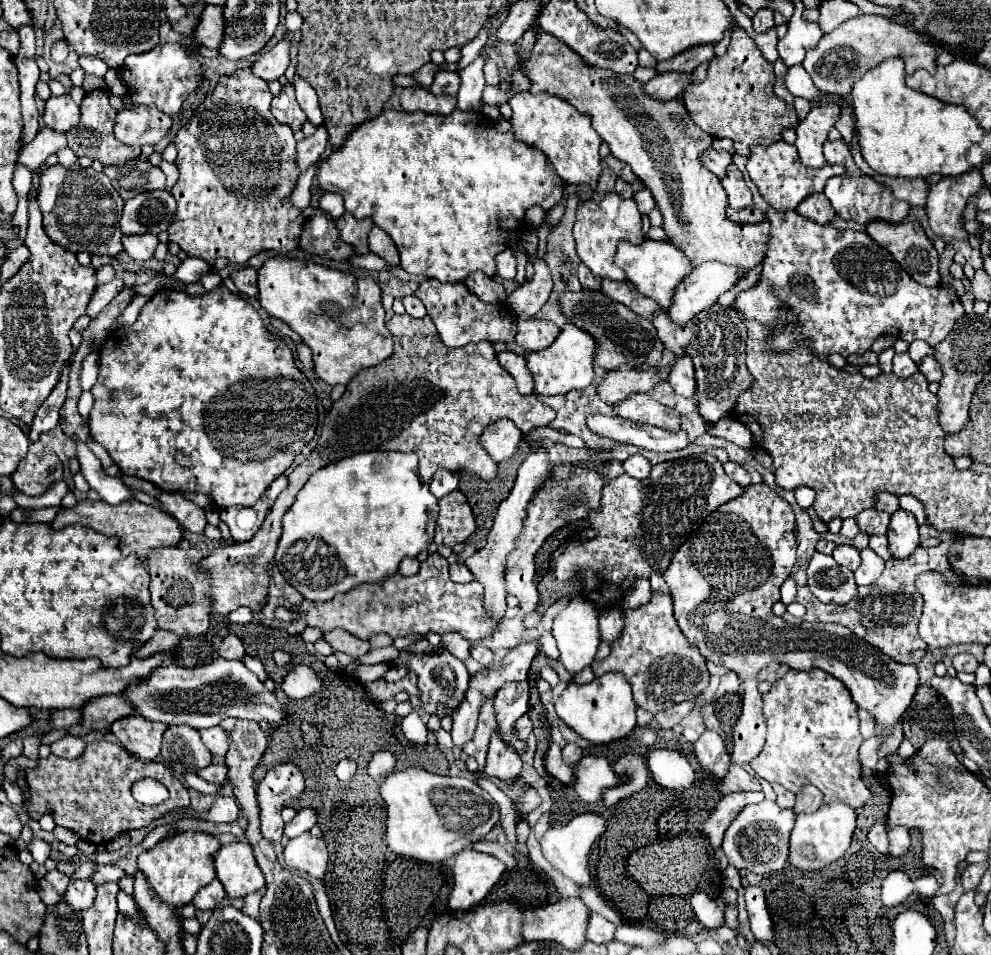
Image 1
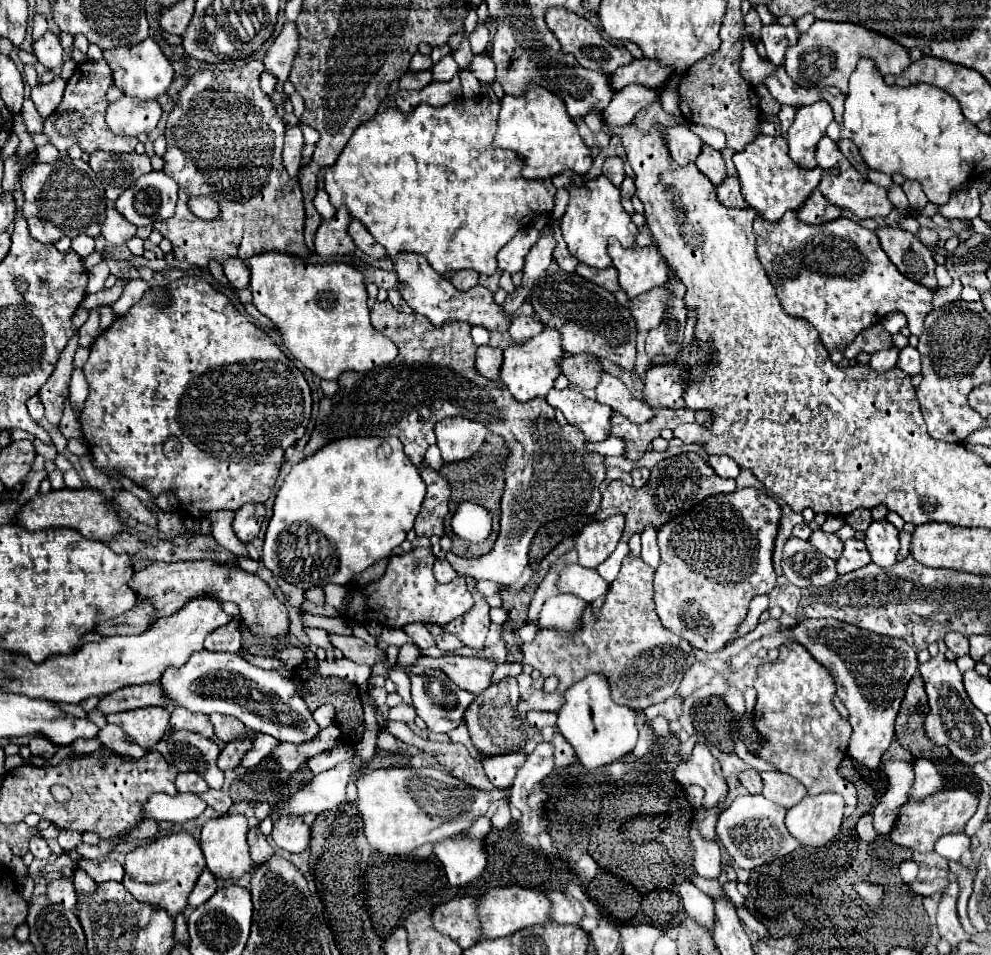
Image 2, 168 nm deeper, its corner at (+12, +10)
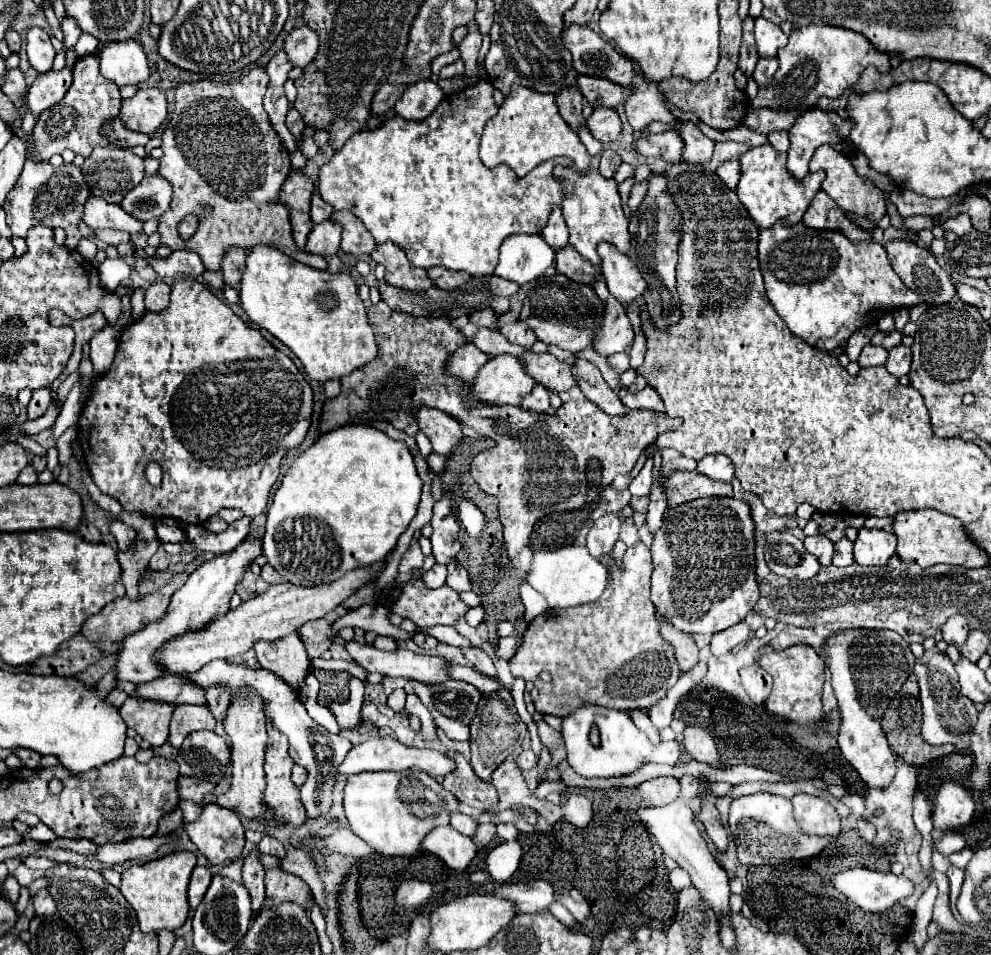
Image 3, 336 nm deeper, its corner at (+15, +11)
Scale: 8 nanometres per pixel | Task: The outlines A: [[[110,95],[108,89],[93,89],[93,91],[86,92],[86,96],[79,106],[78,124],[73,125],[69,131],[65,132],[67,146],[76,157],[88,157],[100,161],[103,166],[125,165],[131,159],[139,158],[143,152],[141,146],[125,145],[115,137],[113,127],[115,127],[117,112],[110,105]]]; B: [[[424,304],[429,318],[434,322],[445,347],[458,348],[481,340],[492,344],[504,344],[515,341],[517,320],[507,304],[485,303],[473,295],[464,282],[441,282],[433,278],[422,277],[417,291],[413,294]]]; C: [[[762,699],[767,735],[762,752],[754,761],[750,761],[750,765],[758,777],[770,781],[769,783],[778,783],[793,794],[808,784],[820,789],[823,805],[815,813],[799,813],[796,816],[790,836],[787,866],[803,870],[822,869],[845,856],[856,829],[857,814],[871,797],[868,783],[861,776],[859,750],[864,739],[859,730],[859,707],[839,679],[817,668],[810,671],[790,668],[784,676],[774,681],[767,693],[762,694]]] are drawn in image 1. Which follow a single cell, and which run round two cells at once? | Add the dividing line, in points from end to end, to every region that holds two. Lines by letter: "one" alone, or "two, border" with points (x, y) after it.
A: one
B: one
C: two, border (823, 804), (839, 799), (858, 812)

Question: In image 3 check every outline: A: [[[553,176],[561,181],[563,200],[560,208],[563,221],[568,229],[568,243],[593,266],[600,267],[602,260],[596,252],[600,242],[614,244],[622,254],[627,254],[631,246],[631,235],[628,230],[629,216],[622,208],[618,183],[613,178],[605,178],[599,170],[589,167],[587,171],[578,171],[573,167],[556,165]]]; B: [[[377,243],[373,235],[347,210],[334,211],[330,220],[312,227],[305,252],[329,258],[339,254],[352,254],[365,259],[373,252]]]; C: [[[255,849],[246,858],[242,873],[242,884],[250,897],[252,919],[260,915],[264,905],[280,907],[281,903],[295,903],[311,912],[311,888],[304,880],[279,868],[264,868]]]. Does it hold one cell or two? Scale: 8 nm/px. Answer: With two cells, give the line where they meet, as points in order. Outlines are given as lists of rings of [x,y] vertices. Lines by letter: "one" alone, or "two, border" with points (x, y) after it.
A: one
B: two, border (330, 220), (341, 228), (339, 242), (341, 253)
C: two, border (265, 869), (262, 878), (267, 903)

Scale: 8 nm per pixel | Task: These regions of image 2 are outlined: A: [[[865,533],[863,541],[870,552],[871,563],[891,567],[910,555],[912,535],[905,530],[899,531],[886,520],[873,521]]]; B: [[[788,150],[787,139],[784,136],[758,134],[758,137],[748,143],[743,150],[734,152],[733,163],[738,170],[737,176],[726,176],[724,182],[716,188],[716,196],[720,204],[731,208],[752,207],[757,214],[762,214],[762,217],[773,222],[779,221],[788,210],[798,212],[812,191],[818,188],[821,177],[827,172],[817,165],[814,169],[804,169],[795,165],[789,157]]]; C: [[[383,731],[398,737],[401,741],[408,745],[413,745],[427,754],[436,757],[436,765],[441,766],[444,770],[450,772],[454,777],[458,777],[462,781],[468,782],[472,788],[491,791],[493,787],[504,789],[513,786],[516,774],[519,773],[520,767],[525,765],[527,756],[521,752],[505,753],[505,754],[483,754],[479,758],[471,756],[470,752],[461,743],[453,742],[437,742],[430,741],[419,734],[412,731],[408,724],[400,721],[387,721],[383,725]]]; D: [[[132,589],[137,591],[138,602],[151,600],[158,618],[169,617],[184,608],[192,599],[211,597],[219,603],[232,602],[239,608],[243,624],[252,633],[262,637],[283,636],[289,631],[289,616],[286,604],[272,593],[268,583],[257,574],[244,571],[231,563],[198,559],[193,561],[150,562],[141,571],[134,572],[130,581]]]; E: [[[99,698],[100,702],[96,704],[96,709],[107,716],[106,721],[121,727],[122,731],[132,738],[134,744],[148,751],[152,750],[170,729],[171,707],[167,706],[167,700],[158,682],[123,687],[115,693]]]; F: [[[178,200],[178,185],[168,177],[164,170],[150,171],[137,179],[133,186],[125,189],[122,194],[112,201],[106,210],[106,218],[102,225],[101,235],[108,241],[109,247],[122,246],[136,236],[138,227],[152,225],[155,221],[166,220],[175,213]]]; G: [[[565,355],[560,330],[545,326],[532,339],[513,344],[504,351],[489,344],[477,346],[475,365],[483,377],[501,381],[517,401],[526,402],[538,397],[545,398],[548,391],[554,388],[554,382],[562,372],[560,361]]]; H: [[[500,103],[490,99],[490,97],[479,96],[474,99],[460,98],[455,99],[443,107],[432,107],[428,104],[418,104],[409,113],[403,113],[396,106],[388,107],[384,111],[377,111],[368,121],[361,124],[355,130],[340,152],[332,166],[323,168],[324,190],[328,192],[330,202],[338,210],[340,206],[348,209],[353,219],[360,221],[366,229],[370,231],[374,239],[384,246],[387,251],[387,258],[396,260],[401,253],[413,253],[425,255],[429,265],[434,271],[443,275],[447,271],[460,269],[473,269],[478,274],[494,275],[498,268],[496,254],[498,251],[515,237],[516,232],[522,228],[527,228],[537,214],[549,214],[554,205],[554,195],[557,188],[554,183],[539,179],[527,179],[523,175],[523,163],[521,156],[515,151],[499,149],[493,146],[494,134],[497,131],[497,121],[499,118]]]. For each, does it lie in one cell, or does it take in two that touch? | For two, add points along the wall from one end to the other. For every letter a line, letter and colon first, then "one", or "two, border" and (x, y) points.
A: two, border (899, 531), (897, 534), (899, 539), (898, 555), (895, 558), (897, 560)
B: two, border (737, 175), (743, 199), (748, 205)
C: two, border (479, 758), (478, 760), (485, 776), (493, 786)
D: one
E: two, border (167, 707), (150, 705), (106, 715)
F: two, border (110, 206), (124, 218), (136, 228)
G: two, border (503, 351), (500, 366), (499, 380)
H: one

